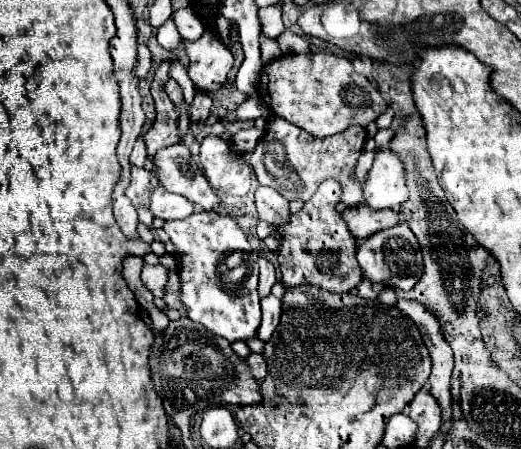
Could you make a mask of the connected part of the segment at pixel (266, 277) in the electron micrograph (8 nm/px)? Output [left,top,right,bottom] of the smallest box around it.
[258,256,276,296]

